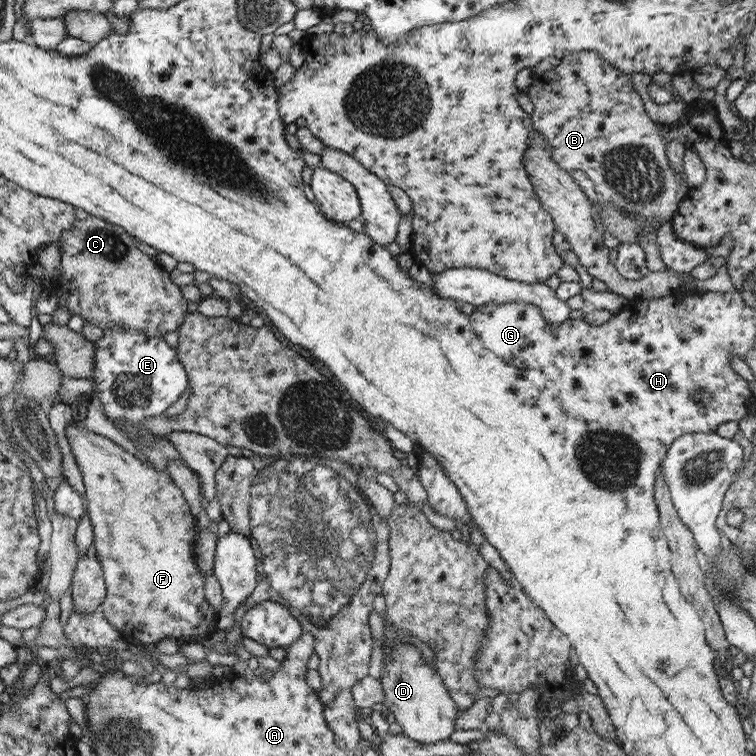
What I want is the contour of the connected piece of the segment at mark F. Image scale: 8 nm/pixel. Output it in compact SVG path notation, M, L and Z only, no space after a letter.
M73 419L65 427L65 436L67 442L69 442L69 448L71 448L74 460L79 467L84 484L84 495L86 498L85 510L92 526L92 549L102 568L104 582L104 597L99 610L101 610L107 623L121 634L125 642L135 646L154 645L166 637L181 640L181 636L183 636L183 640L185 638L187 638L187 640L193 640L193 643L203 642L207 636L216 629L217 611L214 610L211 605L205 604L205 596L203 595L205 576L200 572L199 566L197 565L196 554L193 549L194 538L196 537L198 529L195 525L195 518L190 513L190 506L184 499L182 490L171 482L167 474L157 471L154 469L154 466L151 467L147 465L147 463L143 463L143 461L133 457L133 455L122 450L122 448L106 437L77 427Z

